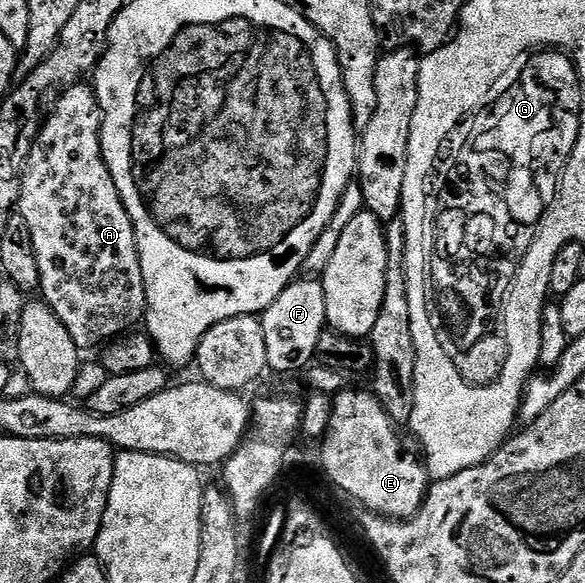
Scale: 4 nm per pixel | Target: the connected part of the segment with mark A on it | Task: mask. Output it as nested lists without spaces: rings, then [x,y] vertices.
[[[79,83],[76,85],[71,85],[68,89],[63,89],[60,96],[55,100],[52,108],[46,114],[46,120],[42,122],[42,130],[38,132],[38,137],[34,140],[34,146],[32,147],[32,151],[30,152],[30,158],[28,159],[28,163],[26,164],[26,173],[22,177],[22,190],[20,191],[20,195],[18,196],[18,203],[16,206],[16,211],[19,213],[24,220],[28,223],[28,227],[32,227],[32,247],[36,247],[36,263],[40,267],[40,293],[44,298],[47,305],[52,307],[52,311],[58,318],[60,319],[60,323],[64,323],[64,327],[68,327],[68,335],[72,335],[72,339],[75,343],[78,344],[79,350],[86,351],[86,348],[89,345],[98,345],[101,346],[103,343],[109,343],[114,340],[116,337],[121,337],[133,330],[135,328],[134,325],[143,320],[146,315],[146,284],[144,283],[144,275],[142,274],[142,268],[140,267],[140,255],[138,254],[138,244],[136,243],[136,239],[134,238],[134,224],[132,223],[132,219],[128,215],[128,211],[124,207],[124,203],[120,199],[120,191],[116,191],[116,183],[112,179],[112,175],[108,171],[108,167],[106,166],[106,160],[104,159],[104,155],[102,154],[102,109],[98,106],[98,97],[94,93],[93,88],[89,84]]]

